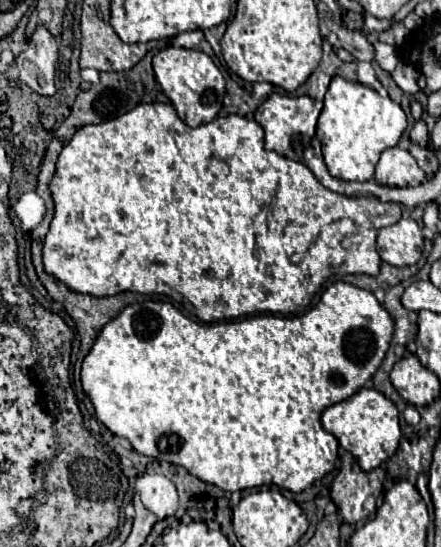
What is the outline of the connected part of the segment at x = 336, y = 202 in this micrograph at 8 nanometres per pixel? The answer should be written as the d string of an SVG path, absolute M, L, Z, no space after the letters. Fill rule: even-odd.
M143 103L135 109L103 121L99 125L85 125L77 129L75 137L63 147L57 157L57 169L49 185L55 215L43 243L43 267L55 281L75 289L75 293L91 293L91 297L111 297L111 293L155 293L183 305L201 323L215 323L223 319L237 319L255 313L281 313L291 315L309 307L315 293L331 275L363 273L377 277L381 257L377 253L377 233L381 227L393 225L401 219L401 205L393 201L379 201L377 197L347 197L323 187L315 175L297 161L263 147L263 129L257 121L241 115L219 115L213 121L195 129L187 127L169 103Z

